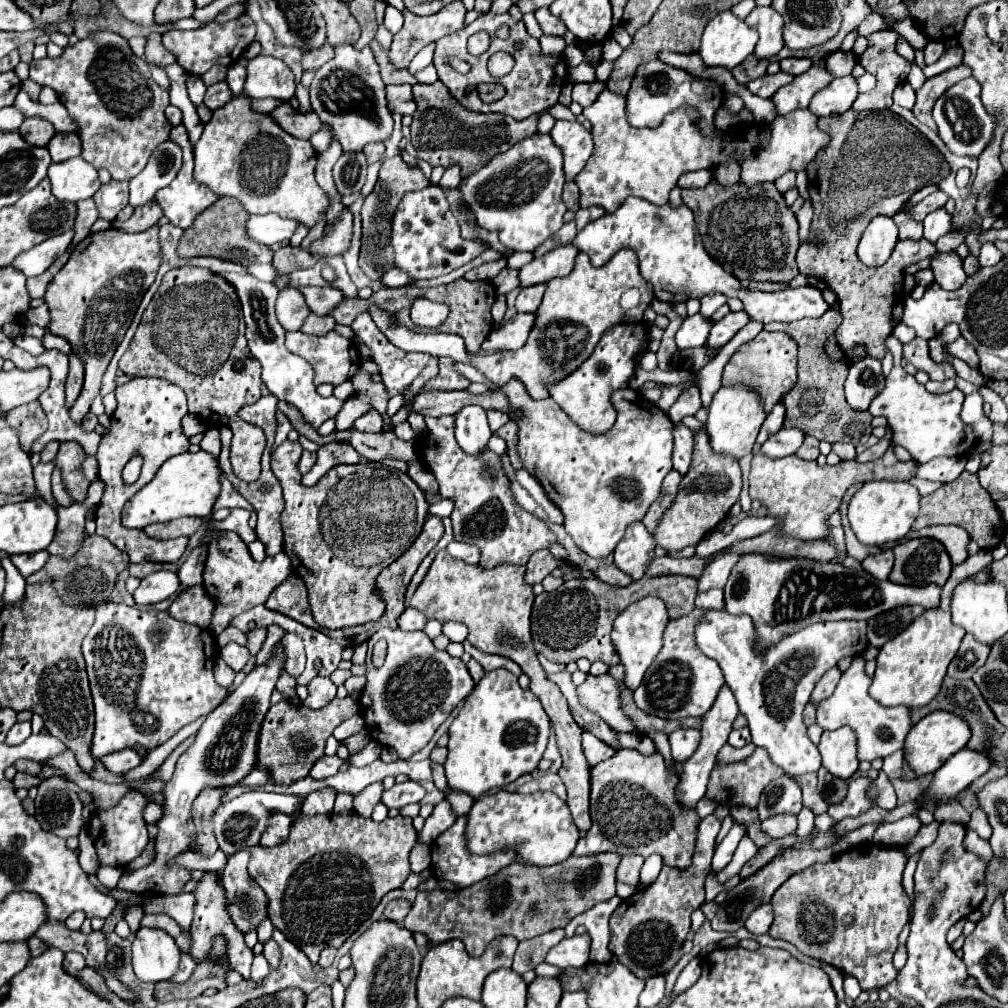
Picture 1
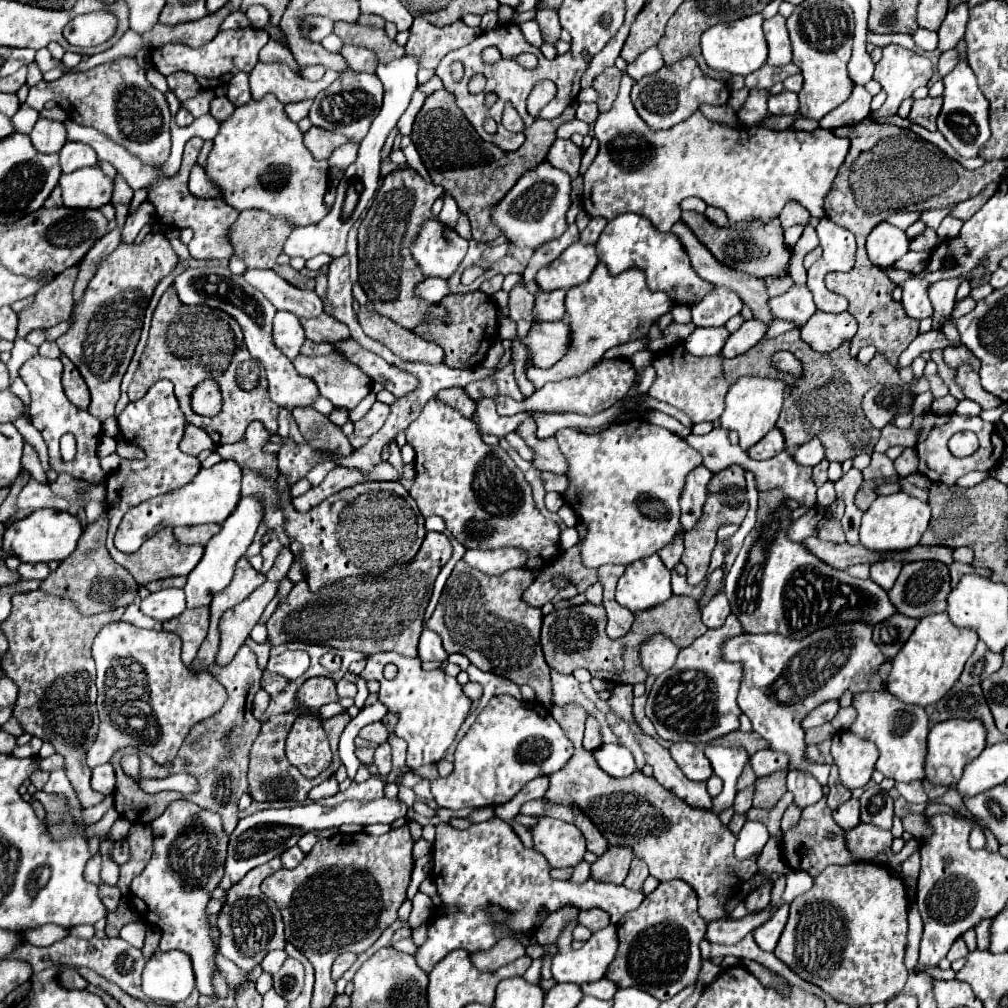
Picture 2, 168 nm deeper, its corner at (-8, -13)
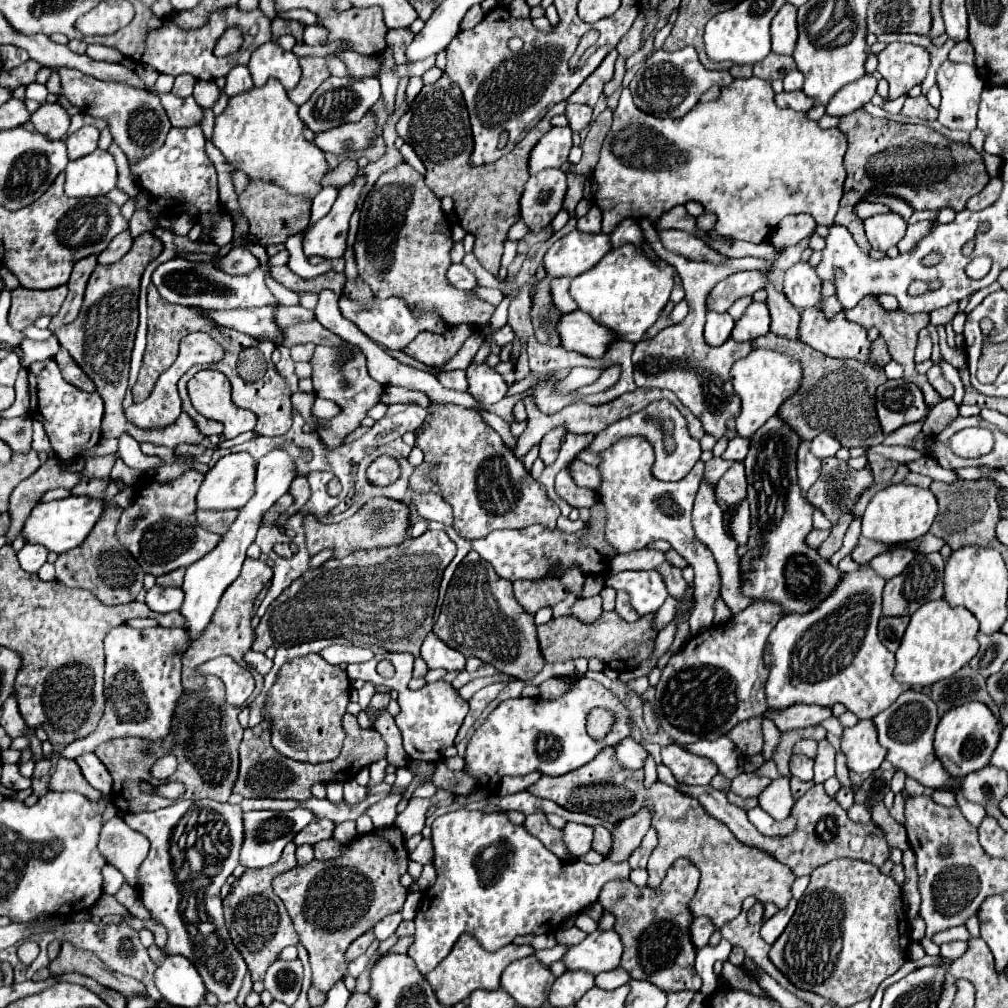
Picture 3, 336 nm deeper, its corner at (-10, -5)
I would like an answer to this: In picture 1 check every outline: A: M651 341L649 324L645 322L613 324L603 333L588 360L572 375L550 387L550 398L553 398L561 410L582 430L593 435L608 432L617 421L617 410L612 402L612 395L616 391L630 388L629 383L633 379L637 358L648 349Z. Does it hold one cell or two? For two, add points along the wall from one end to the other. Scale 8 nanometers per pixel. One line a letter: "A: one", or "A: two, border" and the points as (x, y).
A: one

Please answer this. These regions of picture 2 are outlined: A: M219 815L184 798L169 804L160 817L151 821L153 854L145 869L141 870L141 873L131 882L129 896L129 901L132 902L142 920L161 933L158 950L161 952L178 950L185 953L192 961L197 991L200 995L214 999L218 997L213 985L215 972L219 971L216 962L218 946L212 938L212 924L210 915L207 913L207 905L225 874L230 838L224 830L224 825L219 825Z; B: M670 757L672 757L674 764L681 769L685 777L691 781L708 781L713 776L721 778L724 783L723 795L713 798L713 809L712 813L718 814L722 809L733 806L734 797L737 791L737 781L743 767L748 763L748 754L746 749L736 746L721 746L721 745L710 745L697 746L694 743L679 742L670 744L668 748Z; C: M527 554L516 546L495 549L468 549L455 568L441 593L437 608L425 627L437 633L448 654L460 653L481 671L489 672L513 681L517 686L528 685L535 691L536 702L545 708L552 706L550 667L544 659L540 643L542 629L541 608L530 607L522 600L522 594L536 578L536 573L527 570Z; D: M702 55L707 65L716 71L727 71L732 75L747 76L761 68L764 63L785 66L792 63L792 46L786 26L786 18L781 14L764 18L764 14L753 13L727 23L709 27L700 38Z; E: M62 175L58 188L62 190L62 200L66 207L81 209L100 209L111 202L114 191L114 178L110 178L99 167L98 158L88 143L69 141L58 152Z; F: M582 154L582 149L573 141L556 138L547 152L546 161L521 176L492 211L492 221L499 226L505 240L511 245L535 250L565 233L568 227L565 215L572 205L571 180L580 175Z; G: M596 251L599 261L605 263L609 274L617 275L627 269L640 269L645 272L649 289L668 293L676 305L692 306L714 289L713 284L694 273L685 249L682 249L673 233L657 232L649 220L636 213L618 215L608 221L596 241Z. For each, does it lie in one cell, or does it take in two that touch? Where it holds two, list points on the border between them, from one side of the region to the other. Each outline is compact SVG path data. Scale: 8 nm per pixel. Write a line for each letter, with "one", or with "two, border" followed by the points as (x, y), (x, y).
A: one
B: two, border (703, 747), (703, 752), (714, 773)
C: two, border (462, 559), (478, 570), (491, 575), (500, 575), (510, 568), (525, 568)
D: two, border (764, 18), (761, 28), (767, 44), (767, 61)
E: two, border (97, 164), (77, 168), (62, 174)
F: two, border (546, 159), (554, 167), (564, 171), (571, 179)
G: one

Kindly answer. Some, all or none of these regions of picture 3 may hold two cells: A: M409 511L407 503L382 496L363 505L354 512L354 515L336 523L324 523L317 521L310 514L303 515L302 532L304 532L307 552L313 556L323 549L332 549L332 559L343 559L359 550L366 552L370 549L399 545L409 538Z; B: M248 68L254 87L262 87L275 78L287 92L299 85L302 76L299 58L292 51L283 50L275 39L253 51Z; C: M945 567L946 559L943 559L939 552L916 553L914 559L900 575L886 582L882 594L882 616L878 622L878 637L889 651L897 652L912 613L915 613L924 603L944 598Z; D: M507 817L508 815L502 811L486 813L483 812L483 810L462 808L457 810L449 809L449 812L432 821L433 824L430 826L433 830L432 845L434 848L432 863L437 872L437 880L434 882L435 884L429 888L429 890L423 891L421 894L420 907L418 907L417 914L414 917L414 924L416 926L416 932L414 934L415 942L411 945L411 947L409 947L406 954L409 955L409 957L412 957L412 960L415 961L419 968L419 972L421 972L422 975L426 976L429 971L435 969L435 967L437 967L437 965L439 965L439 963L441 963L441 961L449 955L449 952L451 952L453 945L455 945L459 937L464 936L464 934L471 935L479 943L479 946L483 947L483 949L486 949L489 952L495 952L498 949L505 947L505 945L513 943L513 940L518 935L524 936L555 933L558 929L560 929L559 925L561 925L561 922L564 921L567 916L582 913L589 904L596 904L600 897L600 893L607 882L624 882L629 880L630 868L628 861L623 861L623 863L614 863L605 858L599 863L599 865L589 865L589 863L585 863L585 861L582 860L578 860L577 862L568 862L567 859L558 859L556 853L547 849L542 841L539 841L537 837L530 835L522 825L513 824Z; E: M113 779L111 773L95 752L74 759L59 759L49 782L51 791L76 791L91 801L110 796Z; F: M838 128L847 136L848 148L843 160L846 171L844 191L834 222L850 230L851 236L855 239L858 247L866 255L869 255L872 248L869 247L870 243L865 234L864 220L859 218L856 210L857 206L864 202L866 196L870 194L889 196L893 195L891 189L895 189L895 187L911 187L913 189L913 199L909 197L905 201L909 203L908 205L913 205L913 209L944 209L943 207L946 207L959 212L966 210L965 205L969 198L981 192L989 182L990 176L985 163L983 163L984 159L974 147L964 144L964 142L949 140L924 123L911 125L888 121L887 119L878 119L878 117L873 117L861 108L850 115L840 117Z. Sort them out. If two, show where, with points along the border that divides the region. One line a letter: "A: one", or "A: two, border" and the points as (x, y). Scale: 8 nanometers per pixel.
A: one
B: one
C: two, border (882, 616), (905, 614), (909, 616)
D: one
E: two, border (73, 760), (76, 762), (82, 775), (107, 796)
F: one

